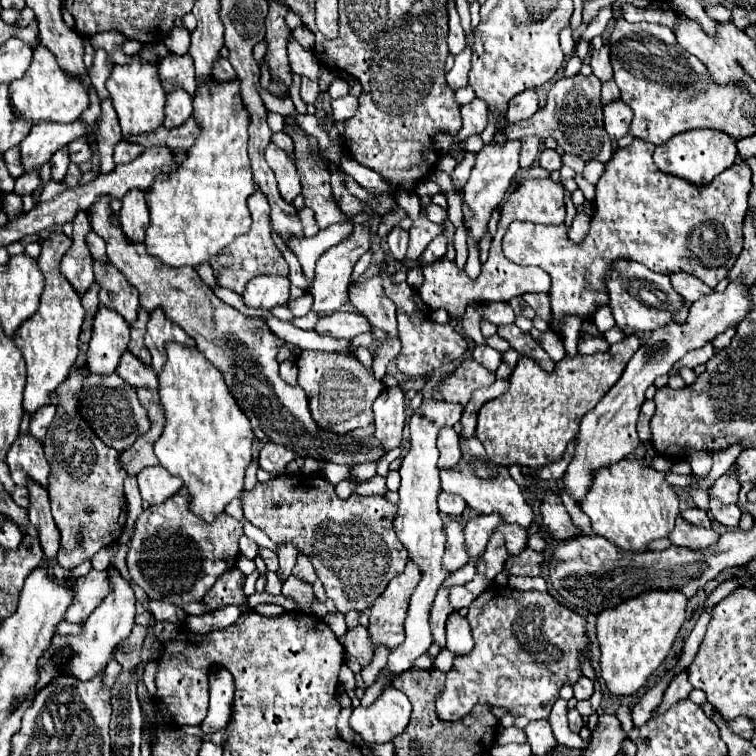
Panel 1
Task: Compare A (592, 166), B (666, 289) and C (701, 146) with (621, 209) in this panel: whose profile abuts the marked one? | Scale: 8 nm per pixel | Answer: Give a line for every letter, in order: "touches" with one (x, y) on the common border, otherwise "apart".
A: touches (600, 174)
B: touches (629, 260)
C: touches (685, 179)

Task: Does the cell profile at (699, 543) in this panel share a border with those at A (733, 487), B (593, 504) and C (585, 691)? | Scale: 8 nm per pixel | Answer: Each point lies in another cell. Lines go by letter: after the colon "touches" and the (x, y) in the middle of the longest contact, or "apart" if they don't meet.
A: apart
B: touches (674, 526)
C: apart

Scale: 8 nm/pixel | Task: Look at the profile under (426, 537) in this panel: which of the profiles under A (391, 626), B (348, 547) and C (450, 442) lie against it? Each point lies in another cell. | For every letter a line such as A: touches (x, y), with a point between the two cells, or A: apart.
A: touches (409, 601)
B: touches (396, 533)
C: touches (438, 448)

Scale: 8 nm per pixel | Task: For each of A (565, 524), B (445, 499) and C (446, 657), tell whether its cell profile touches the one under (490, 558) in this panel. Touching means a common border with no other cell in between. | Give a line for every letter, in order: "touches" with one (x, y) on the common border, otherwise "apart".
A: apart
B: apart
C: apart

